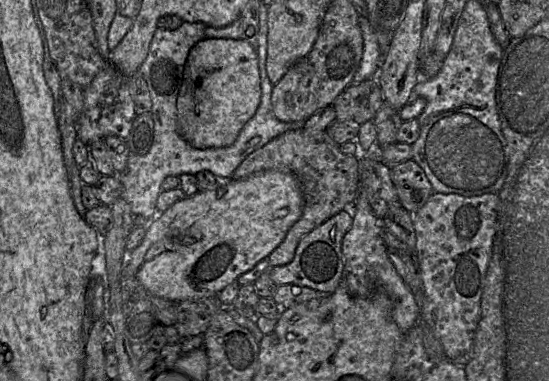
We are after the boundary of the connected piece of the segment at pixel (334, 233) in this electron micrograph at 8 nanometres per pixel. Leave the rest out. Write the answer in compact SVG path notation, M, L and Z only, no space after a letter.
M342 210L306 234L298 243L293 260L268 270L277 285L293 284L314 289L322 294L332 294L343 279L342 239L351 227L353 218Z

